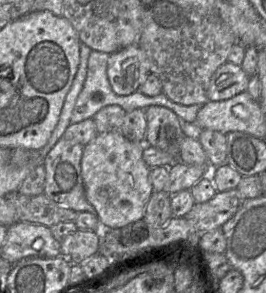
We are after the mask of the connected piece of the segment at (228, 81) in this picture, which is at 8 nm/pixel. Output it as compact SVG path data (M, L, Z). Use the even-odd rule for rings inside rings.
M226 62L221 65L210 79L208 99L210 101L227 100L247 90L250 76L242 66Z

